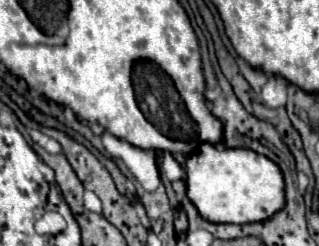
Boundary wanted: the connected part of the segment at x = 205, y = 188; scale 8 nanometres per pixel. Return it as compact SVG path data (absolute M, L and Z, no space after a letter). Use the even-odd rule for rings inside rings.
M202 144L198 154L186 158L186 184L188 196L202 214L202 218L216 224L250 224L268 220L284 208L284 176L270 158L244 148L224 148L214 144Z

